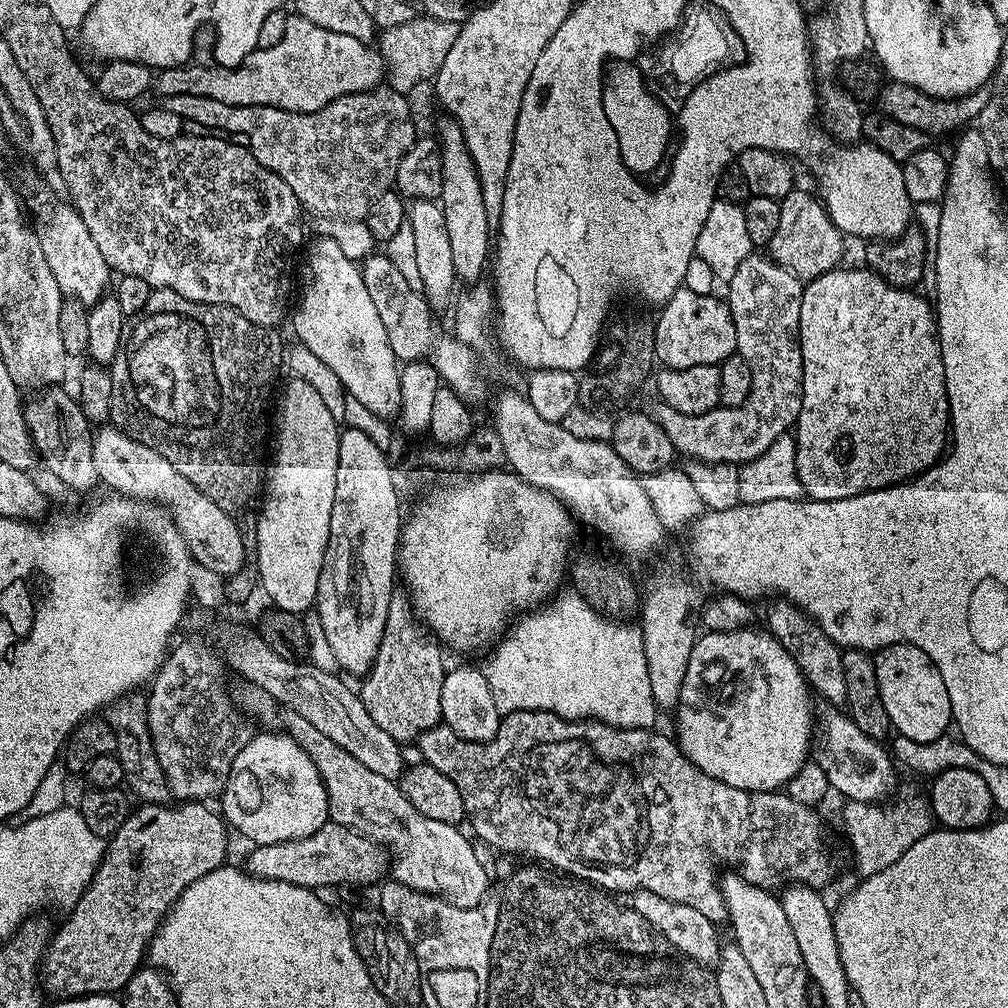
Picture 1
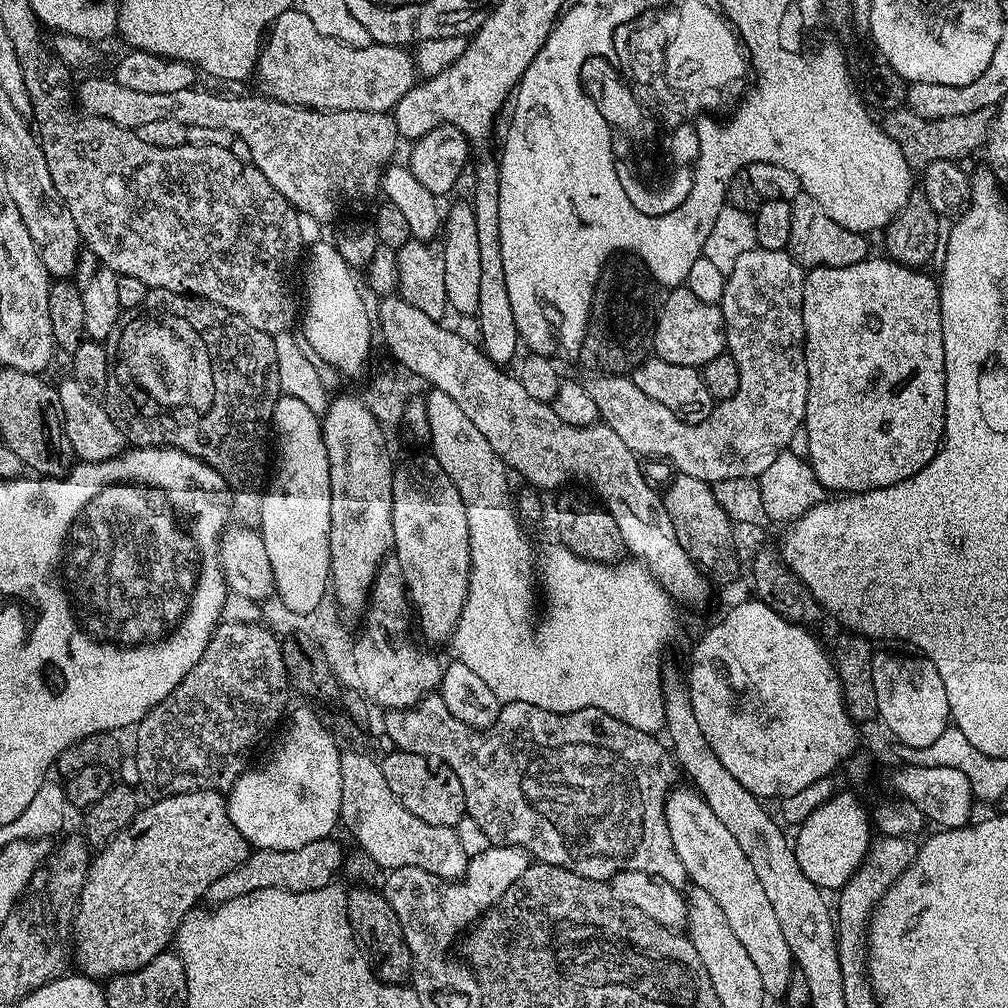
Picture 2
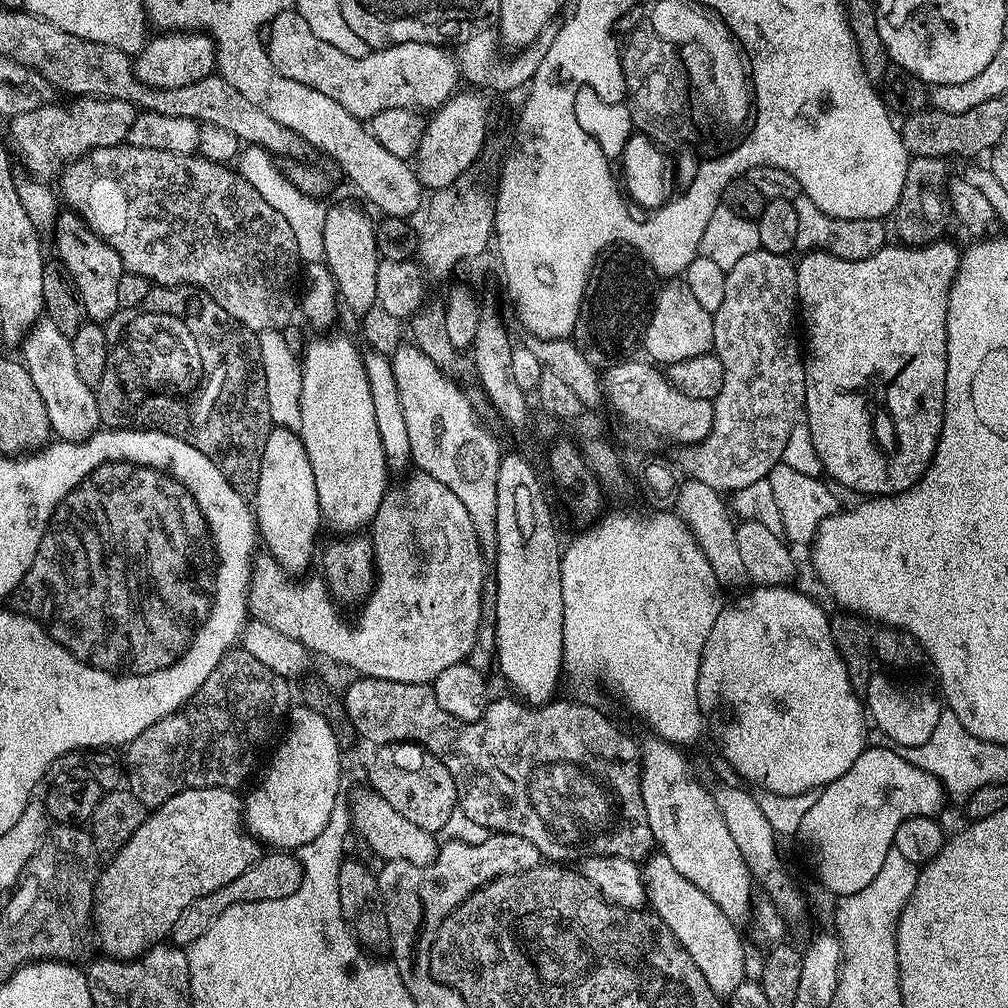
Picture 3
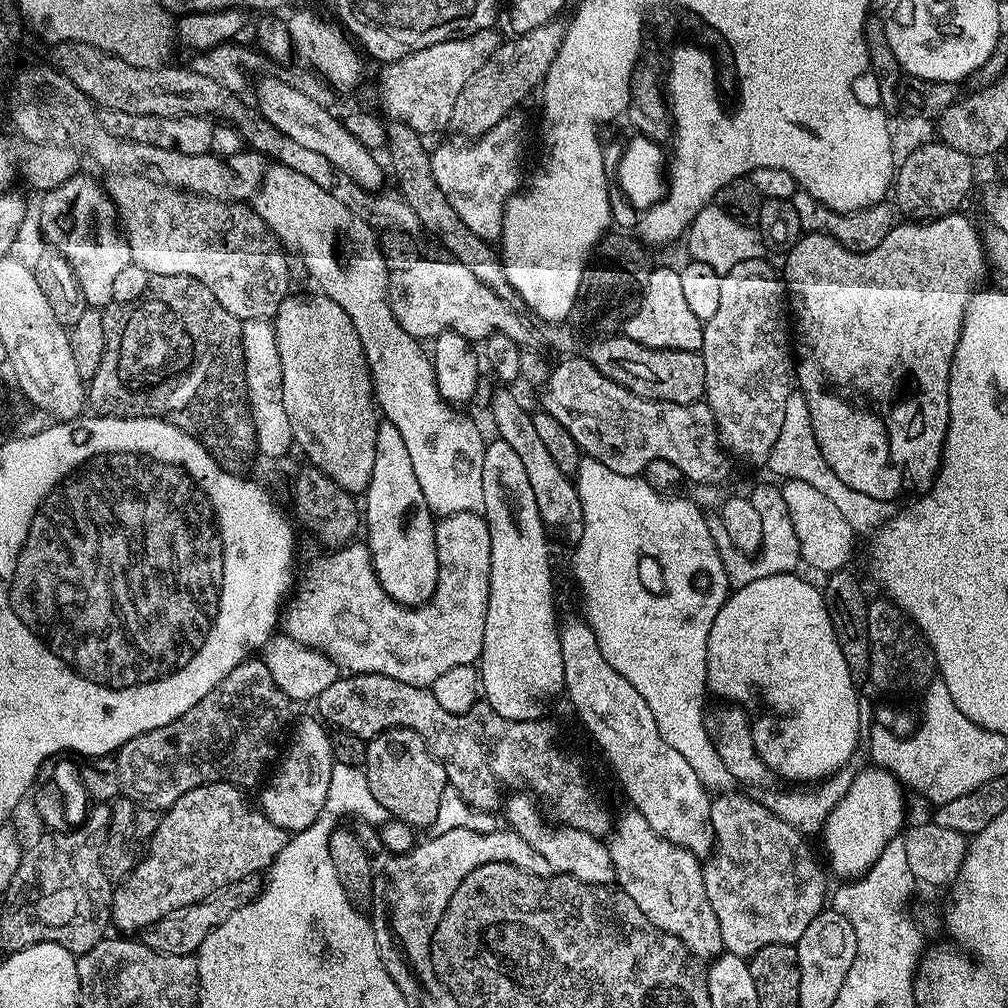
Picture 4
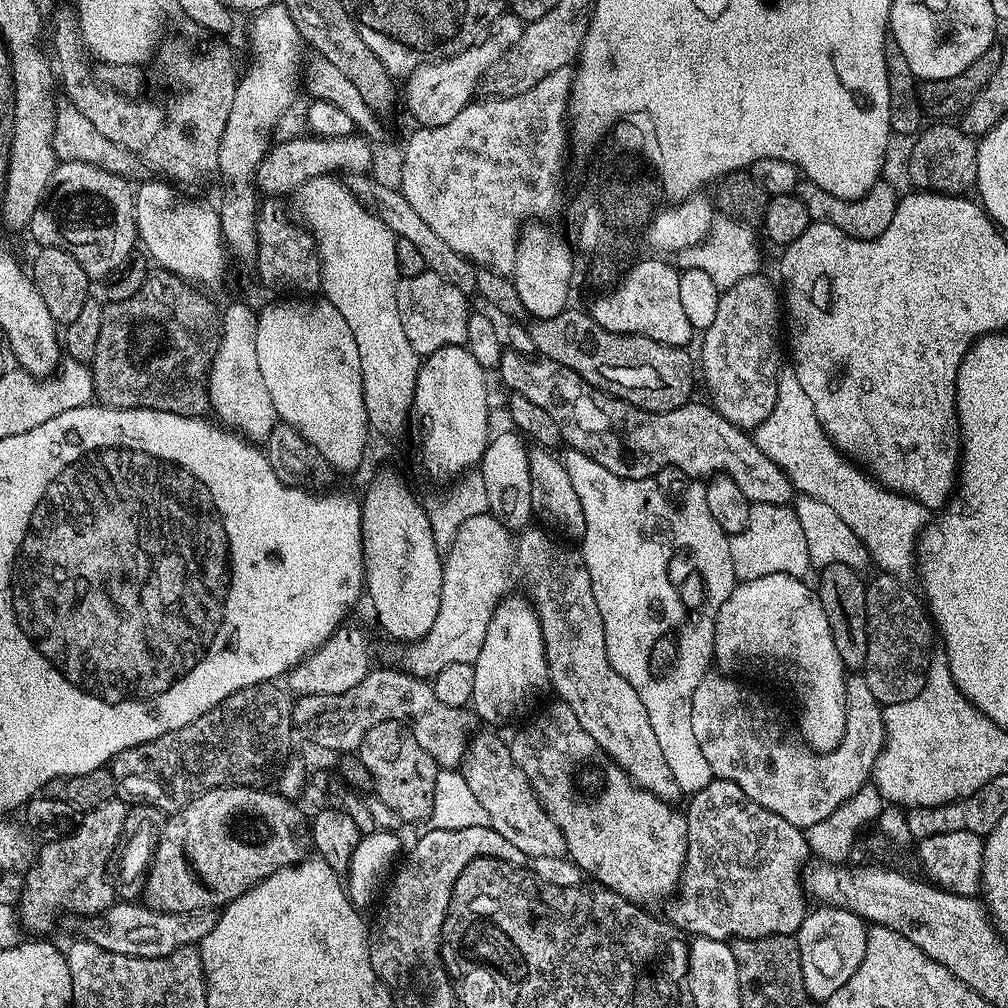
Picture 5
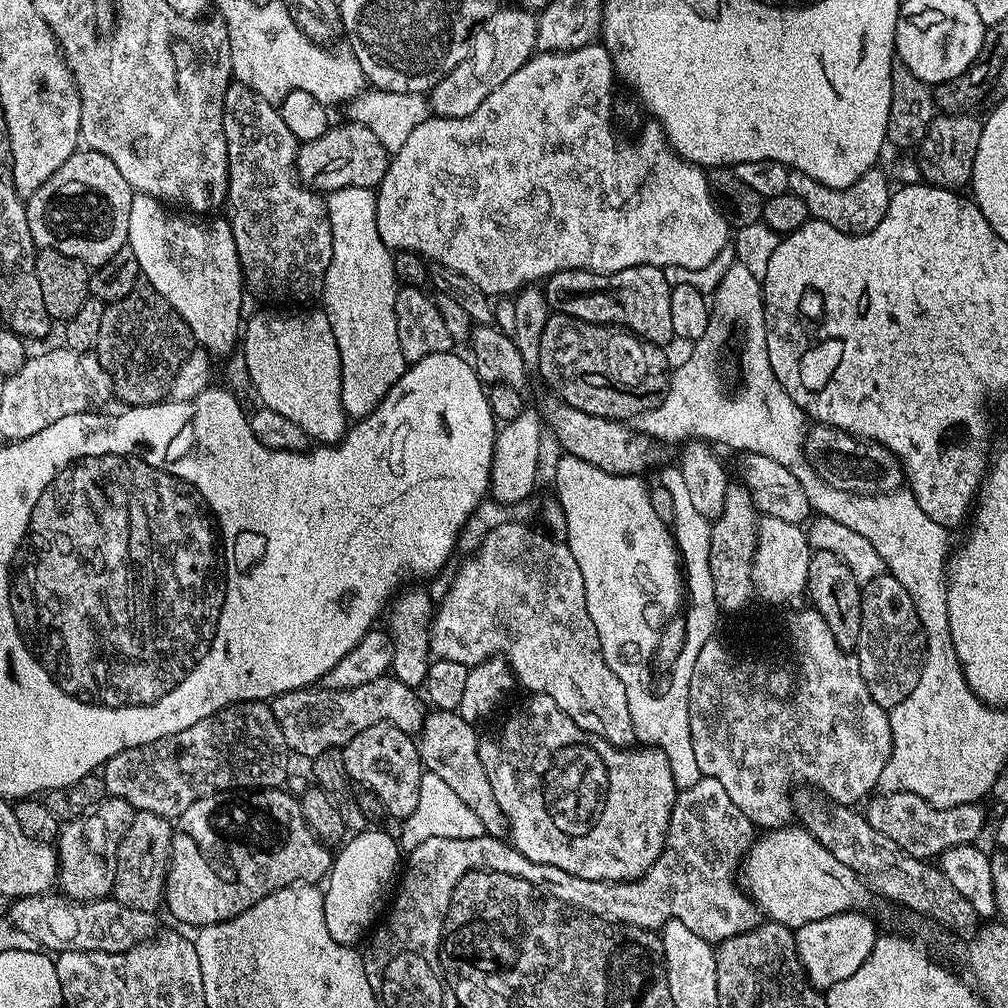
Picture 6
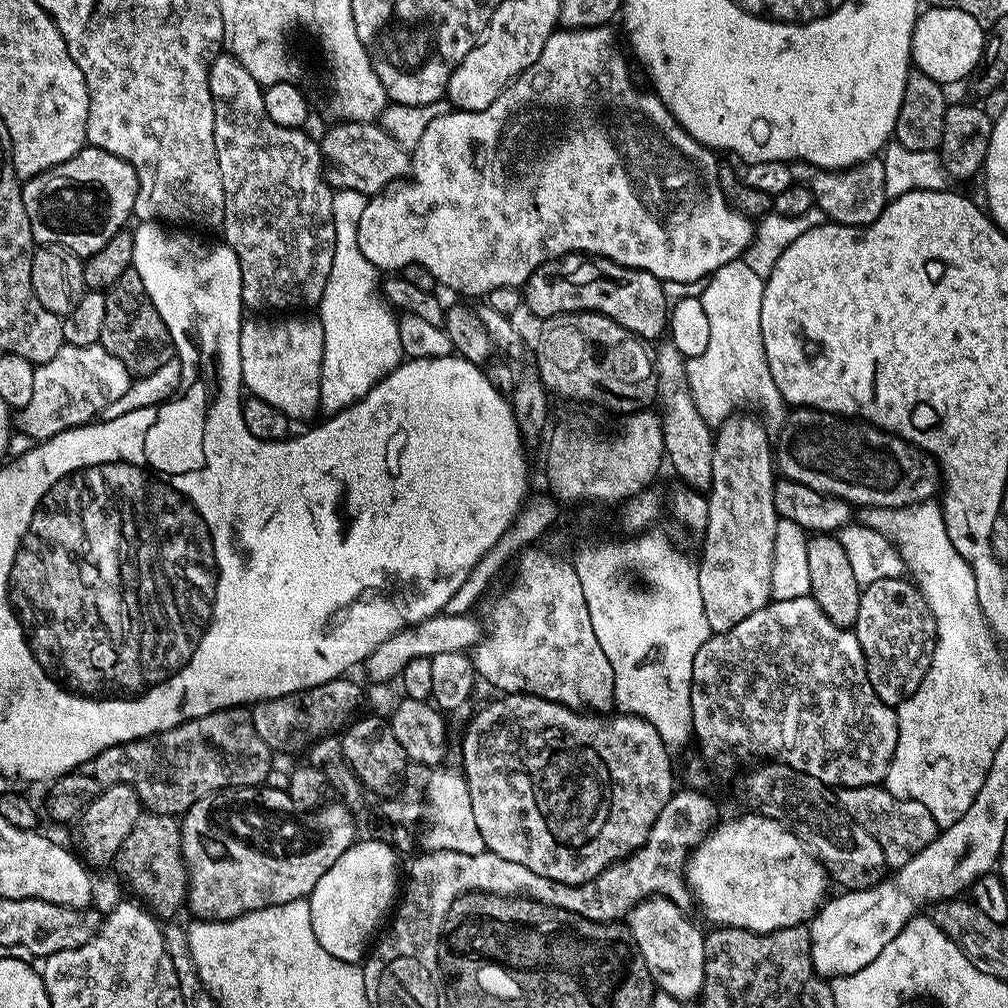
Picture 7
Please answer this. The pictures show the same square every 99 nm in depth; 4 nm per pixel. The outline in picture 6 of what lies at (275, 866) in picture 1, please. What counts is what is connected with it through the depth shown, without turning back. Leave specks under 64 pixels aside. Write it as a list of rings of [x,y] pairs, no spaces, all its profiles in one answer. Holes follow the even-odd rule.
[[[63,894],[22,896],[11,901],[12,909],[6,912],[18,930],[30,934],[44,950],[67,950],[69,952],[124,952],[135,944],[153,939],[157,935],[156,912],[134,910],[122,906],[114,898],[77,902]]]

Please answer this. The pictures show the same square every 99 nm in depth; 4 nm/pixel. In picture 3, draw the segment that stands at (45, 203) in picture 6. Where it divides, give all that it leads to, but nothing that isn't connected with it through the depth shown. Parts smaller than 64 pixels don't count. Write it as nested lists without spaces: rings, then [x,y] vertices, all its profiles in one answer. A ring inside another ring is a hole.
[[[64,210],[56,217],[56,226],[54,229],[54,237],[56,236],[56,252],[59,263],[67,272],[72,283],[76,285],[76,293],[80,296],[80,301],[84,307],[85,317],[92,322],[107,322],[111,320],[115,312],[120,311],[118,306],[118,282],[125,274],[124,263],[122,258],[118,258],[118,254],[109,244],[102,238],[98,238],[98,234],[94,234],[94,230],[89,228],[75,212]]]

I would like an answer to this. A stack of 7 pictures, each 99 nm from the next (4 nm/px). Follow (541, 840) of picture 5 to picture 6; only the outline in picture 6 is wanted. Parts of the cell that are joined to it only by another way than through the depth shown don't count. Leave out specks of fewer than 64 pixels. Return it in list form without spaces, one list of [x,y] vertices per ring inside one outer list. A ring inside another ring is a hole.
[[[432,710],[425,715],[424,726],[418,733],[420,763],[427,771],[438,774],[442,780],[450,784],[459,798],[473,808],[474,814],[481,819],[485,833],[497,838],[506,832],[506,817],[500,807],[498,798],[492,789],[488,771],[482,766],[480,757],[481,737],[476,736],[477,730],[460,716],[459,711],[442,712]]]

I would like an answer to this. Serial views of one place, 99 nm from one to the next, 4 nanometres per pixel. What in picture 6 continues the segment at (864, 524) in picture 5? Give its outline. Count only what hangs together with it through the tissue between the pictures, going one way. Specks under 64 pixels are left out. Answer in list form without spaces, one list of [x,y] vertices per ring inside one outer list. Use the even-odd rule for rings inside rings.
[[[734,262],[728,268],[727,274],[716,286],[716,291],[710,300],[710,323],[706,334],[691,345],[693,356],[680,364],[680,369],[673,371],[670,376],[668,391],[660,403],[649,412],[642,412],[635,417],[634,424],[641,432],[648,433],[654,440],[685,441],[687,438],[703,438],[713,445],[725,444],[728,448],[741,448],[744,454],[762,454],[766,458],[774,458],[774,462],[782,462],[798,482],[802,482],[802,490],[810,498],[813,513],[828,518],[834,522],[842,522],[842,526],[850,526],[850,530],[862,534],[878,550],[884,560],[885,569],[892,574],[909,591],[916,600],[918,614],[927,614],[931,610],[930,598],[935,596],[947,597],[950,592],[950,548],[948,552],[948,536],[944,525],[934,522],[922,506],[918,506],[915,496],[907,491],[877,492],[865,494],[862,492],[848,492],[845,488],[836,488],[828,481],[808,458],[806,441],[808,438],[809,421],[806,419],[804,409],[796,405],[796,400],[786,394],[774,370],[770,366],[766,334],[764,329],[764,297],[762,295],[761,277],[750,274],[746,266]],[[735,324],[744,324],[744,385],[731,396],[724,385],[724,376],[720,373],[720,364],[716,355],[720,347],[728,340]]]

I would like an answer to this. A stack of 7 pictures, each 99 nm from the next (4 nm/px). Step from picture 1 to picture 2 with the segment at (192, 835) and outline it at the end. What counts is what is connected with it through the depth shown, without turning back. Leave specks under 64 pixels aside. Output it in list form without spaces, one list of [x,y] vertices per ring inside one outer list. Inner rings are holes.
[[[201,790],[199,792],[187,792],[186,794],[174,794],[173,796],[160,796],[153,804],[148,804],[137,811],[135,818],[122,829],[112,840],[108,841],[106,847],[99,849],[91,857],[88,865],[88,874],[84,878],[84,885],[80,891],[80,902],[76,906],[76,918],[74,921],[74,964],[81,973],[92,977],[97,982],[107,981],[113,976],[120,975],[121,972],[137,972],[142,966],[149,964],[159,952],[165,951],[173,943],[175,934],[180,928],[181,922],[188,917],[189,912],[197,907],[199,900],[203,901],[207,897],[210,886],[222,878],[222,874],[230,874],[233,870],[247,858],[250,845],[242,834],[230,822],[227,799],[219,792]]]

